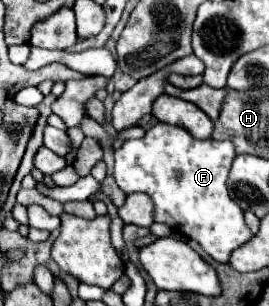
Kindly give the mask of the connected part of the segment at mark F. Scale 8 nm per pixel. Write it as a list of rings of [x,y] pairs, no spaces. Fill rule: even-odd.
[[[157,123],[143,139],[129,139],[115,151],[113,177],[127,195],[147,193],[151,197],[155,223],[169,225],[173,231],[197,241],[215,261],[227,263],[229,255],[253,237],[241,207],[229,197],[225,185],[233,159],[231,141],[195,139],[179,125]]]

